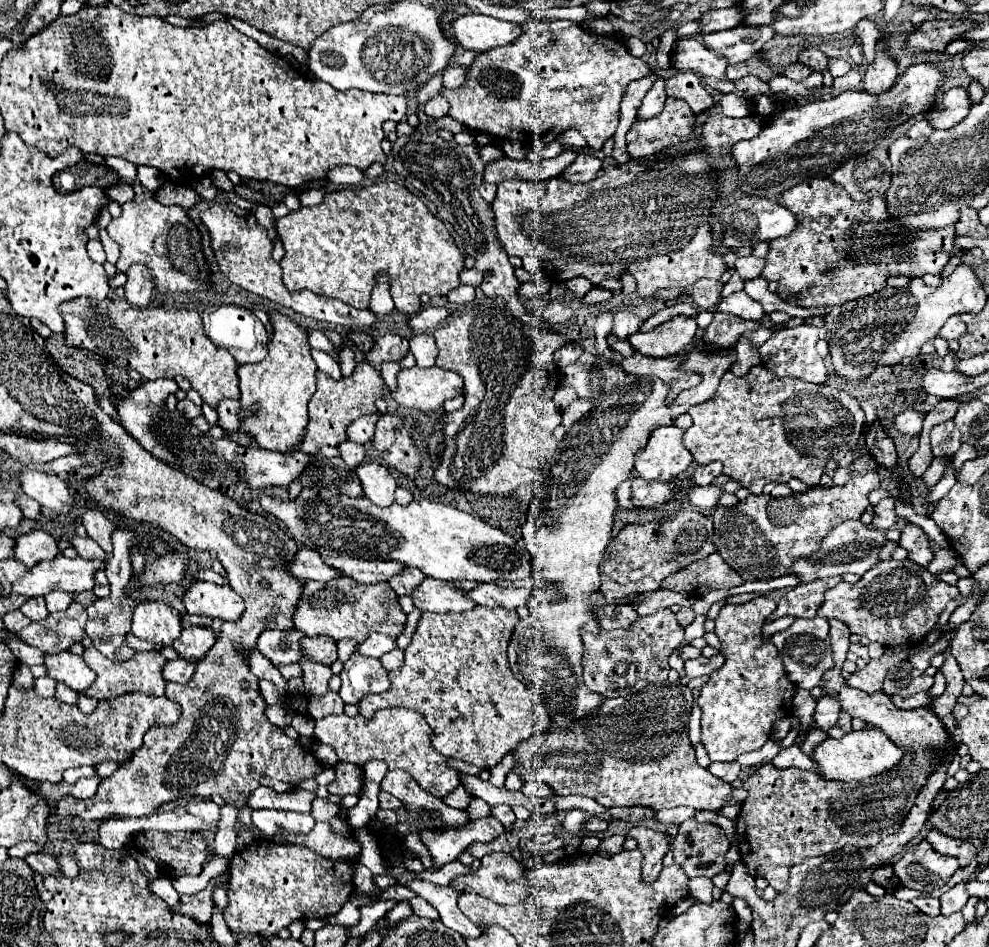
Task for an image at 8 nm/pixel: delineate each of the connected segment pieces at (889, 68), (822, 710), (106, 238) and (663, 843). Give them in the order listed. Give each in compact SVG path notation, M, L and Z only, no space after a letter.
M878 43L876 61L874 65L868 65L864 79L862 79L862 89L872 95L886 93L896 83L896 77L898 77L896 61L886 53L886 43Z
M828 695L820 697L816 705L816 713L814 713L816 727L822 731L828 731L830 727L836 725L838 713L840 713L840 703L834 697L828 697Z
M100 229L100 241L102 241L104 251L106 251L106 261L112 263L112 265L116 265L116 261L118 261L118 245L116 245L116 241L108 235L106 229Z
M642 825L630 829L628 837L634 837L638 841L640 851L644 853L642 863L642 877L646 883L656 881L656 877L662 871L662 857L670 849L670 839L664 833L658 833L654 829L646 829Z

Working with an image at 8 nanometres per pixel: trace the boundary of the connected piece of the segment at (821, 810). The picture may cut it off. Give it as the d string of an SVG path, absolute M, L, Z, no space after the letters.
M912 749L910 759L908 751L904 751L904 761L896 769L854 783L824 781L816 771L806 769L776 769L770 763L760 765L742 785L748 791L748 799L736 819L738 849L746 873L750 877L764 877L776 893L782 893L788 889L786 881L792 865L806 857L826 855L844 845L876 845L900 827L900 821L912 809L916 793L924 787L932 765L936 765L936 757L928 749Z

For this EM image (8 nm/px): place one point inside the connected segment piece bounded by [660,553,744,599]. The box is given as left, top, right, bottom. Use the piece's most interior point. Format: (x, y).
(711, 573)

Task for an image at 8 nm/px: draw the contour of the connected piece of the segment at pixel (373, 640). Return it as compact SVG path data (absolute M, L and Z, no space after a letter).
M372 633L366 641L362 641L358 645L358 653L360 655L368 655L368 657L382 657L384 653L396 649L396 637L384 637L382 633Z

